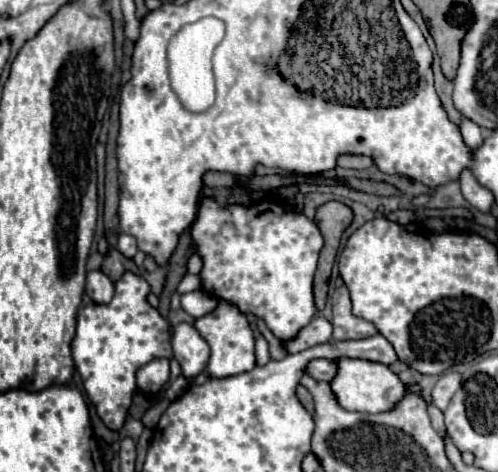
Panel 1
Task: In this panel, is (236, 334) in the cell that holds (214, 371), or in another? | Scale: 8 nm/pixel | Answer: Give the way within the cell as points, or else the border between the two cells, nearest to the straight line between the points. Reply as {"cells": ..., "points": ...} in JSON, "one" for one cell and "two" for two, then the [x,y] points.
{"cells":"one","points":[[225,331]]}

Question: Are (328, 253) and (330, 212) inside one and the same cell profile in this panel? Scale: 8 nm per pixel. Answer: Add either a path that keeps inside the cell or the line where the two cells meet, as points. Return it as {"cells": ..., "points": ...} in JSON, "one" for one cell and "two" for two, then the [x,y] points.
{"cells":"one","points":[[330,233]]}

